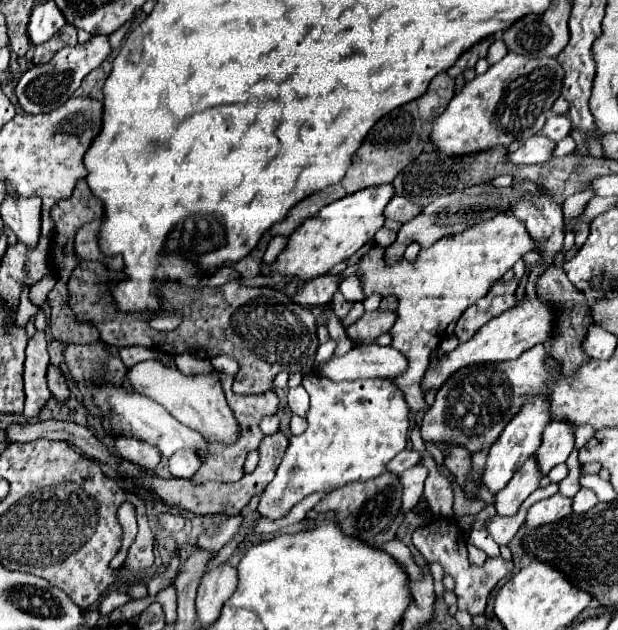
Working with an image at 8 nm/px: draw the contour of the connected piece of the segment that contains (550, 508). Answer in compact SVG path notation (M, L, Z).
M556 493L550 499L542 499L528 509L524 525L526 525L526 529L532 529L532 527L542 527L544 523L560 521L562 517L572 513L570 505L572 505L572 501L568 497L562 497L560 493Z

